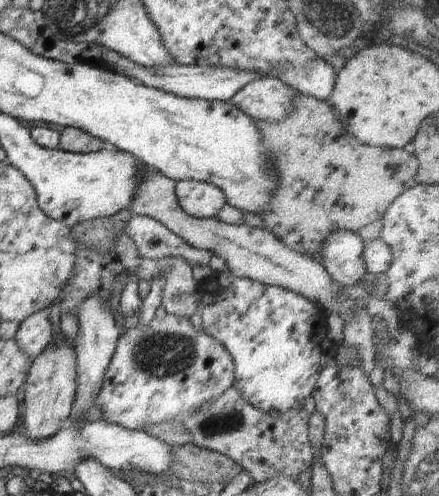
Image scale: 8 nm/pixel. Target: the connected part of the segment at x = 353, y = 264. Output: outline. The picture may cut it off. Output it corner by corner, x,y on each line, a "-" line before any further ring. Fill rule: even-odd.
336,229
328,234
323,240
321,265
326,269
326,272
333,278
334,281
339,282
345,287
360,283
363,280
365,269
365,262
363,256
363,241
360,236
352,231
346,229

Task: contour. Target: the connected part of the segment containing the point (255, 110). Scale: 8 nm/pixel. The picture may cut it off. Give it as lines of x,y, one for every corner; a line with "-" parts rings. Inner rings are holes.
260,77
246,84
244,88
241,88
234,94
230,101
236,105
240,111
245,112
251,119
277,123
291,115
294,99
296,99
299,94
295,88
284,84
280,79

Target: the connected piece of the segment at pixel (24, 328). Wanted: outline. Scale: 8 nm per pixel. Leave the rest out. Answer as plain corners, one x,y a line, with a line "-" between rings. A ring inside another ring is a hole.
42,310
27,316
20,324
15,338
19,347
34,360
52,341
52,323
48,319
49,310

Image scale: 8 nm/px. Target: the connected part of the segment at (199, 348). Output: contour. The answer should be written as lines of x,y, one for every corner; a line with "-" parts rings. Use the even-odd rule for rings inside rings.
167,314
164,318
152,319
150,324
139,323
119,336
94,405
102,409
102,420
133,431
142,431
145,426
164,421
184,423
203,403
222,396
234,381
235,364
226,347
201,328
194,327
189,317

